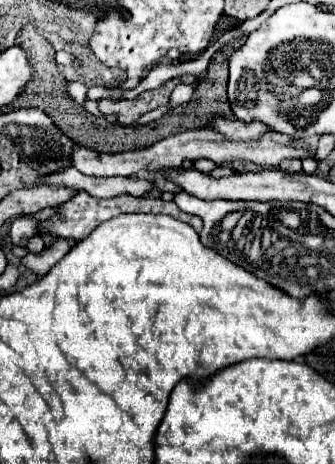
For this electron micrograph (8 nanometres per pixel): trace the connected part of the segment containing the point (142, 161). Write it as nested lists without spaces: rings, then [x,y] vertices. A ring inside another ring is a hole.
[[[189,130],[189,132],[181,132],[175,136],[169,136],[165,140],[159,140],[157,144],[149,146],[149,148],[141,148],[141,150],[131,150],[125,154],[101,154],[89,148],[81,148],[81,146],[73,146],[73,154],[71,154],[71,166],[77,168],[79,172],[87,174],[87,176],[133,176],[141,170],[161,170],[161,168],[175,168],[181,166],[181,162],[189,160],[195,162],[199,158],[207,158],[213,160],[215,164],[223,166],[223,164],[247,164],[253,162],[257,166],[263,168],[273,168],[277,166],[281,160],[285,158],[307,158],[307,146],[303,140],[293,140],[287,134],[279,134],[279,132],[271,132],[265,134],[261,140],[257,142],[231,142],[225,140],[223,136],[211,132],[211,130]]]

